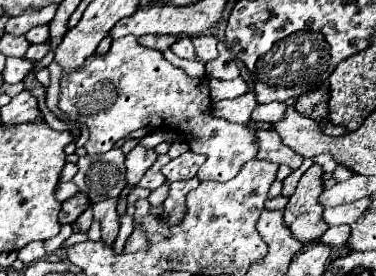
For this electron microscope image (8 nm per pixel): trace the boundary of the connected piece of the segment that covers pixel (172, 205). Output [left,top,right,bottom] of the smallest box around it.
[164,178,200,224]

